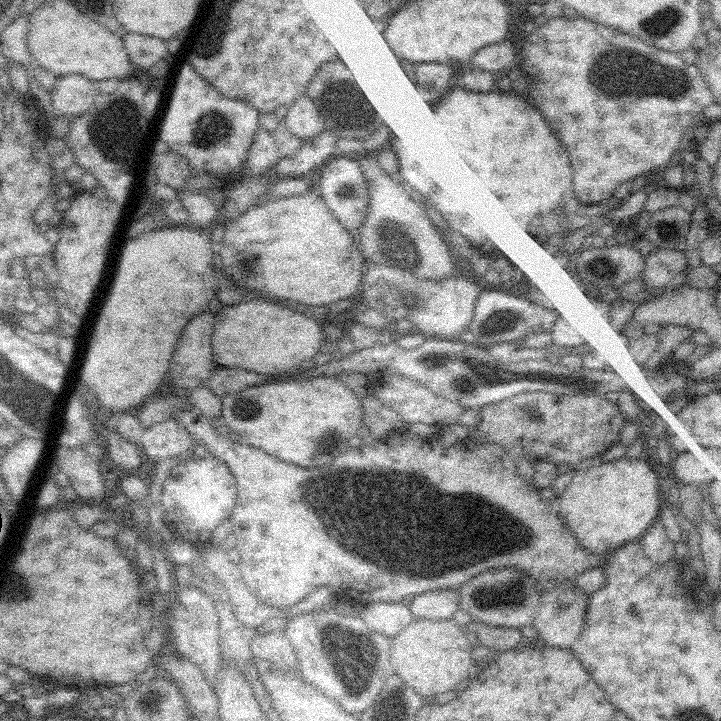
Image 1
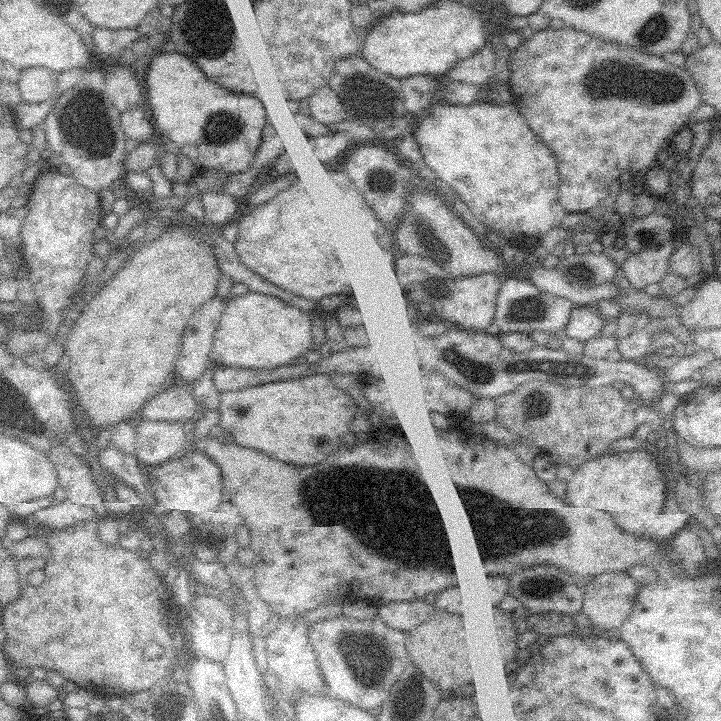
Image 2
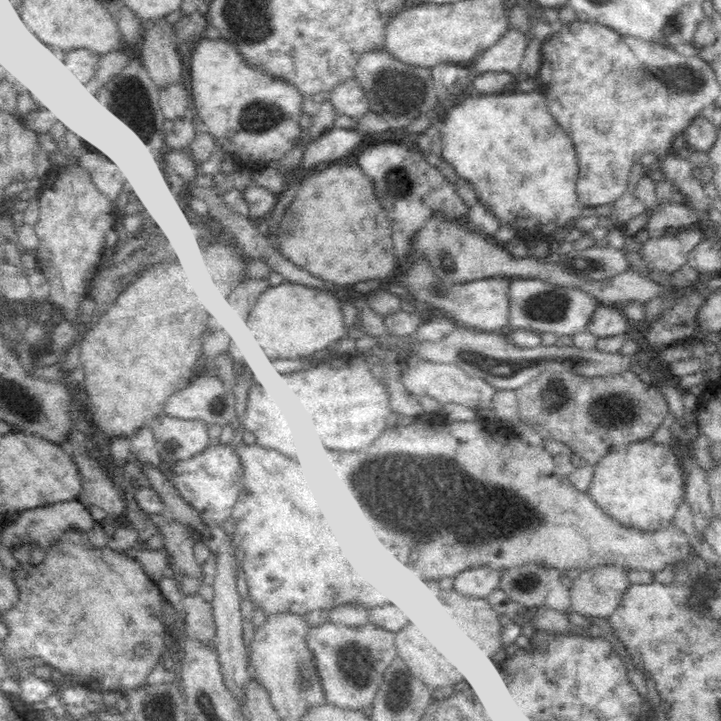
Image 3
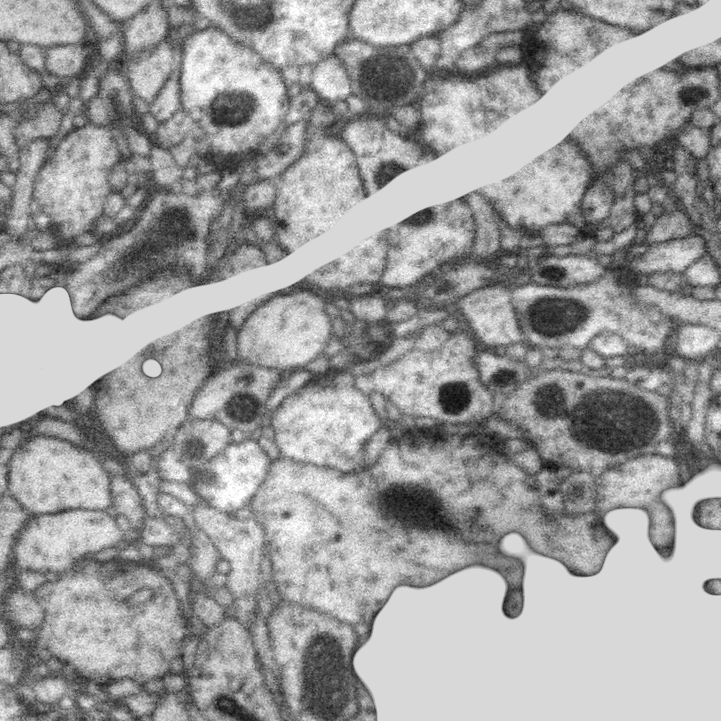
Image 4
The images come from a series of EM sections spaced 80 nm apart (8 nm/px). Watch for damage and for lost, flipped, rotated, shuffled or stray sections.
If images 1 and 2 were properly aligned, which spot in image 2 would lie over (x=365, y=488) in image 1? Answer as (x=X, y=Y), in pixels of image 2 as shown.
(x=354, y=488)

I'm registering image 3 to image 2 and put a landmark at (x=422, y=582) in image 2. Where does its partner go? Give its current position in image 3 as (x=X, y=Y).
(x=433, y=567)

